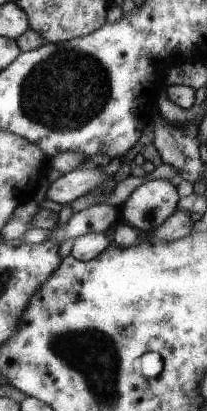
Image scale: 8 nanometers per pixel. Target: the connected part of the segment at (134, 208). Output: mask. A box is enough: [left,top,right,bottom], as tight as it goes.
[119,179,177,237]

